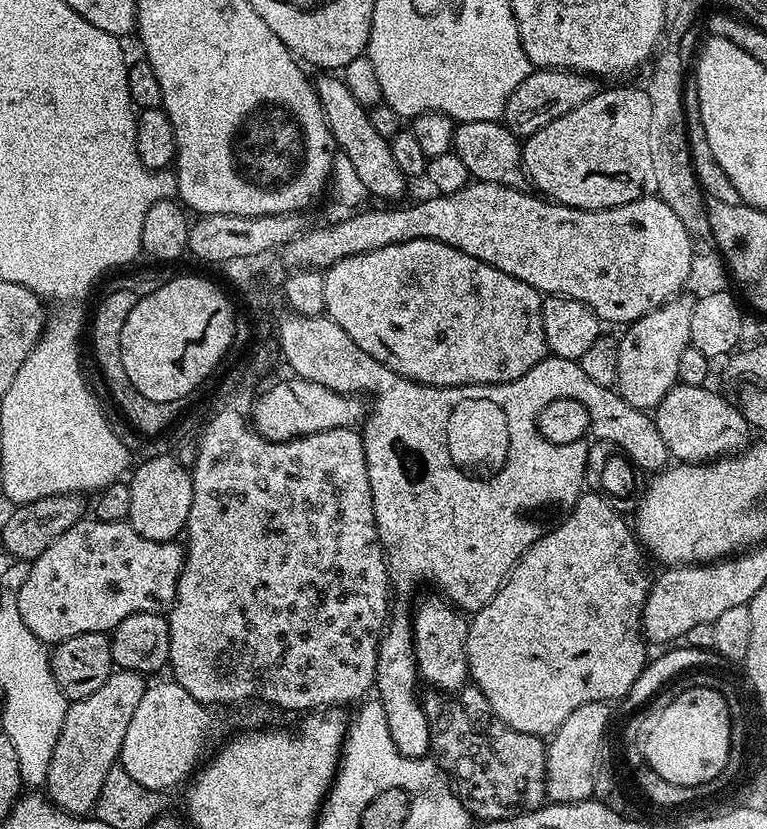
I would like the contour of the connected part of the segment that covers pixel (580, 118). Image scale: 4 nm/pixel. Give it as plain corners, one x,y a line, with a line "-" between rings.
643,87
640,88
608,88
597,90
594,98
582,102
582,106
570,110
570,114
562,114
562,118
554,118
546,126
542,126
533,136
527,137
522,144
522,167
525,177
532,180
531,187
541,197
547,198
557,204
565,204
571,208
584,208
588,212
594,212
602,208
617,208
623,204
629,204
639,200
649,190
655,189
656,179
654,178
654,162
650,158
650,98

